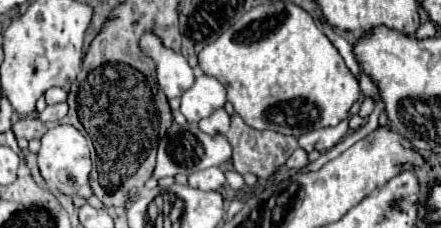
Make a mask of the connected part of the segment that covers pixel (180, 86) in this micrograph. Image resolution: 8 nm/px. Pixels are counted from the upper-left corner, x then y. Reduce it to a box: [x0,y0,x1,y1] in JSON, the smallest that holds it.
[140,34,194,98]

